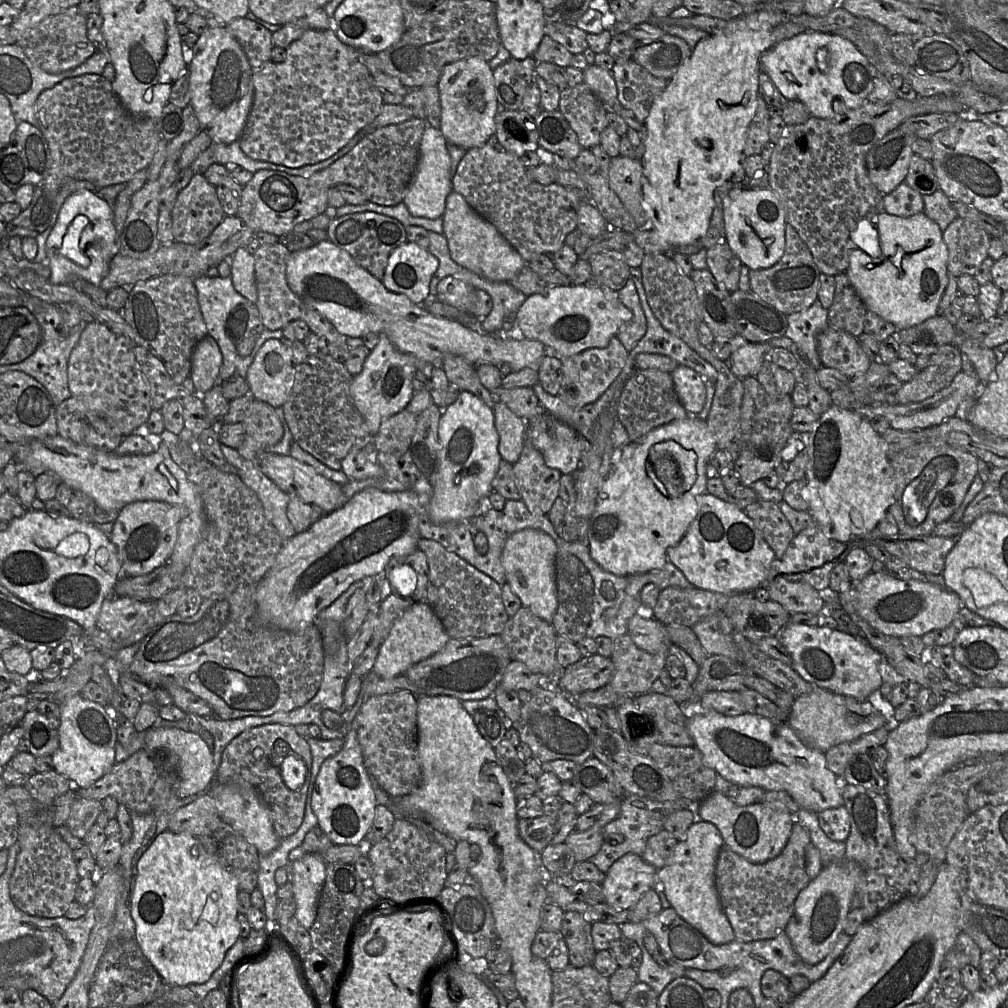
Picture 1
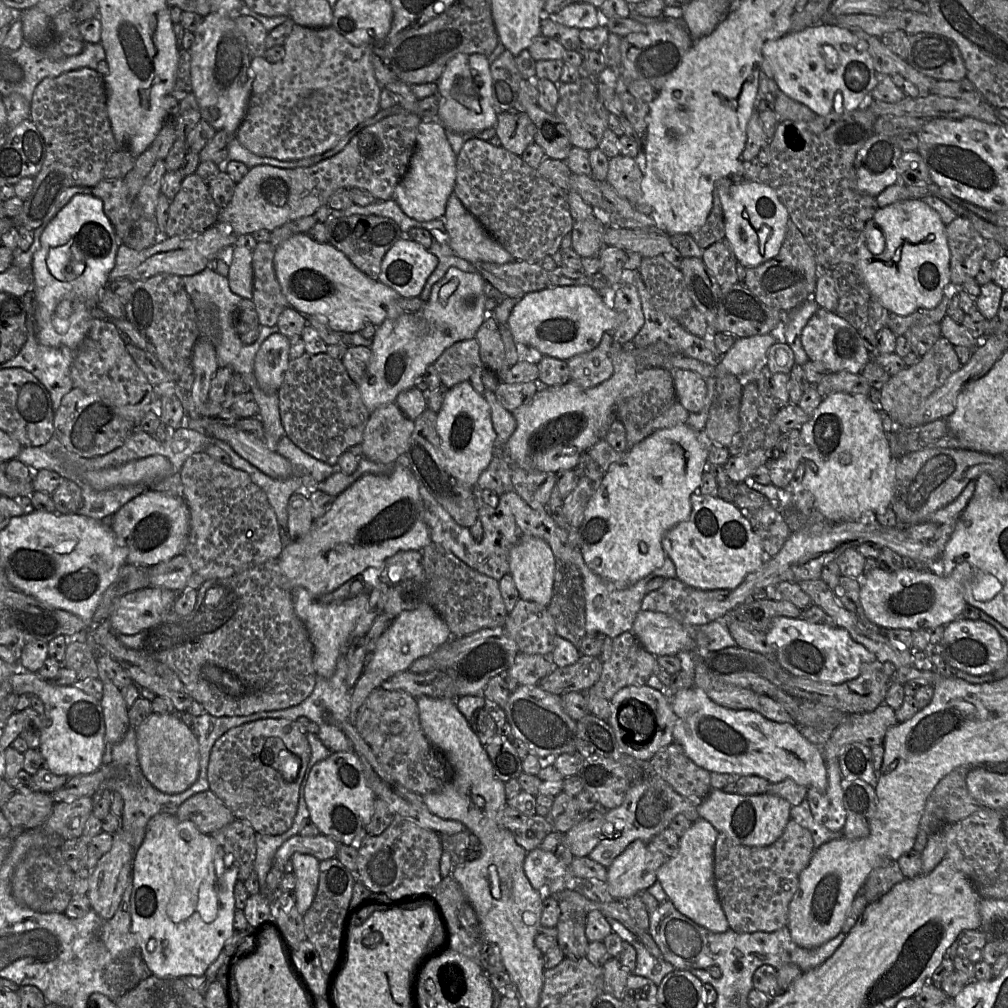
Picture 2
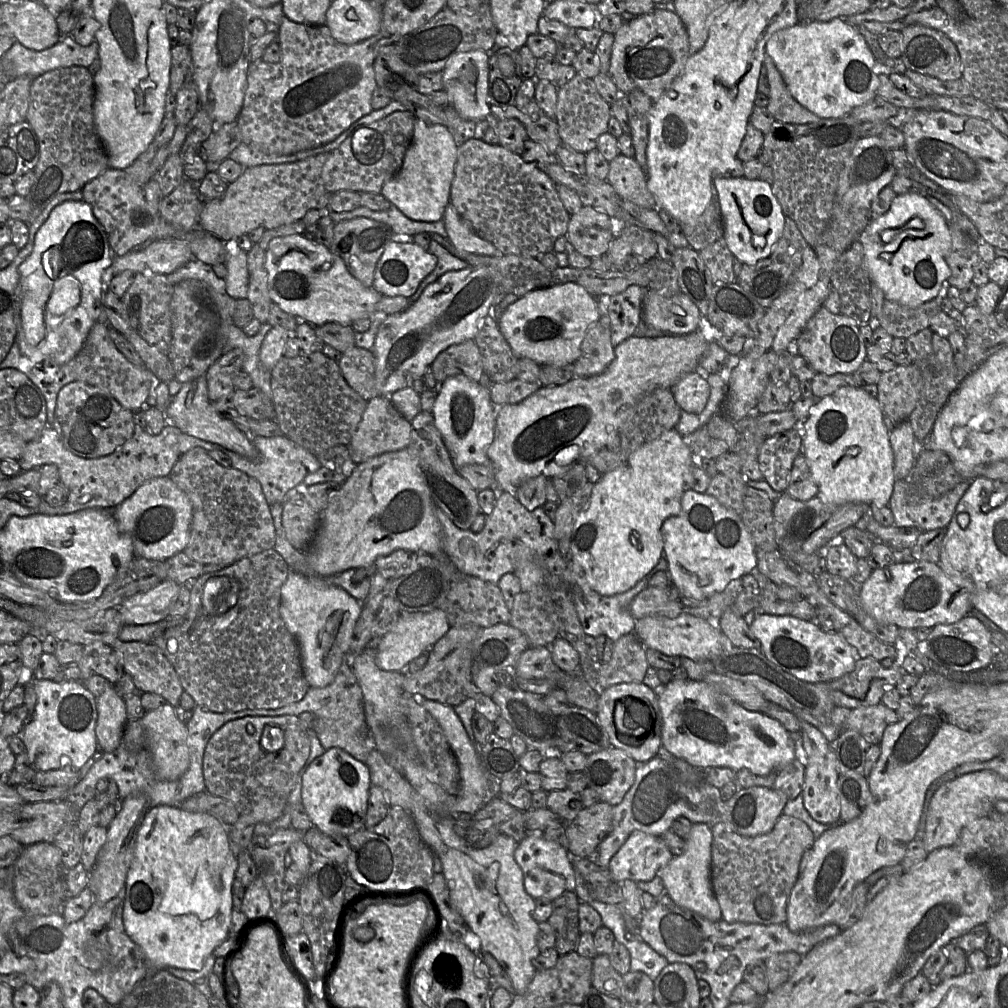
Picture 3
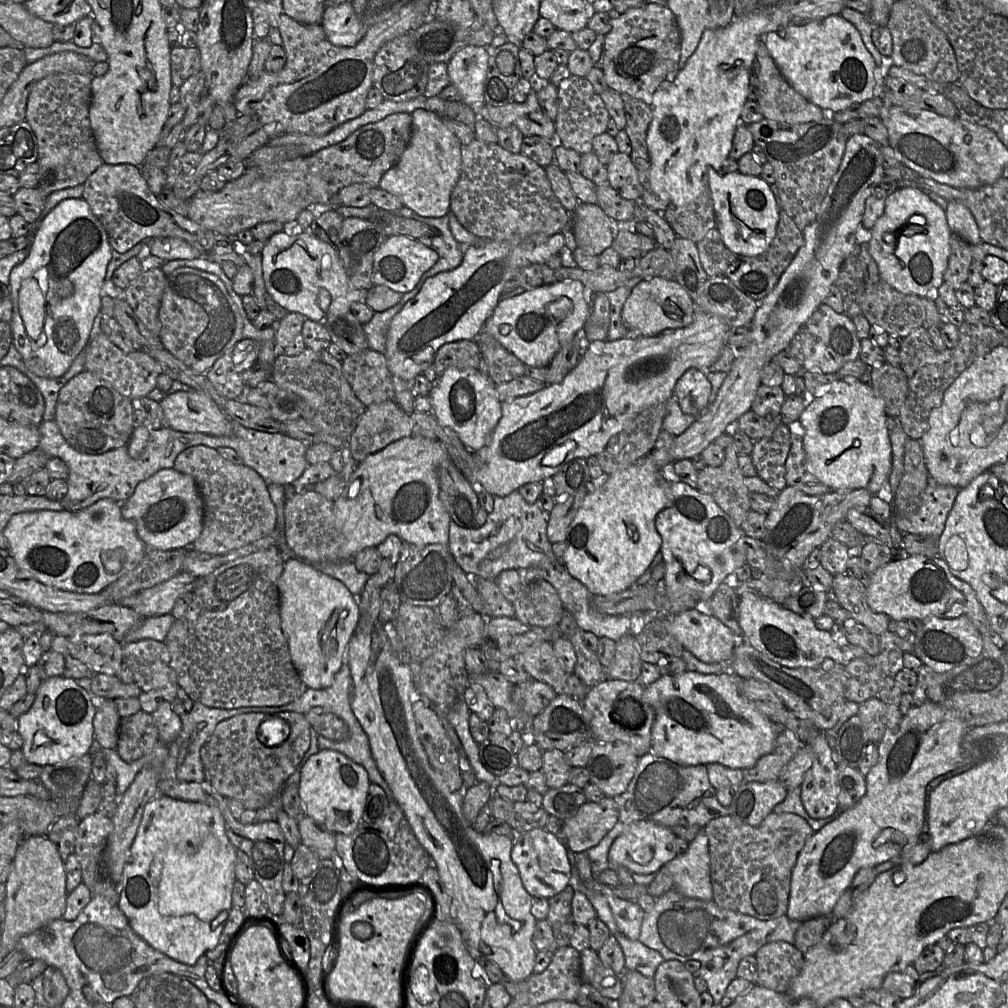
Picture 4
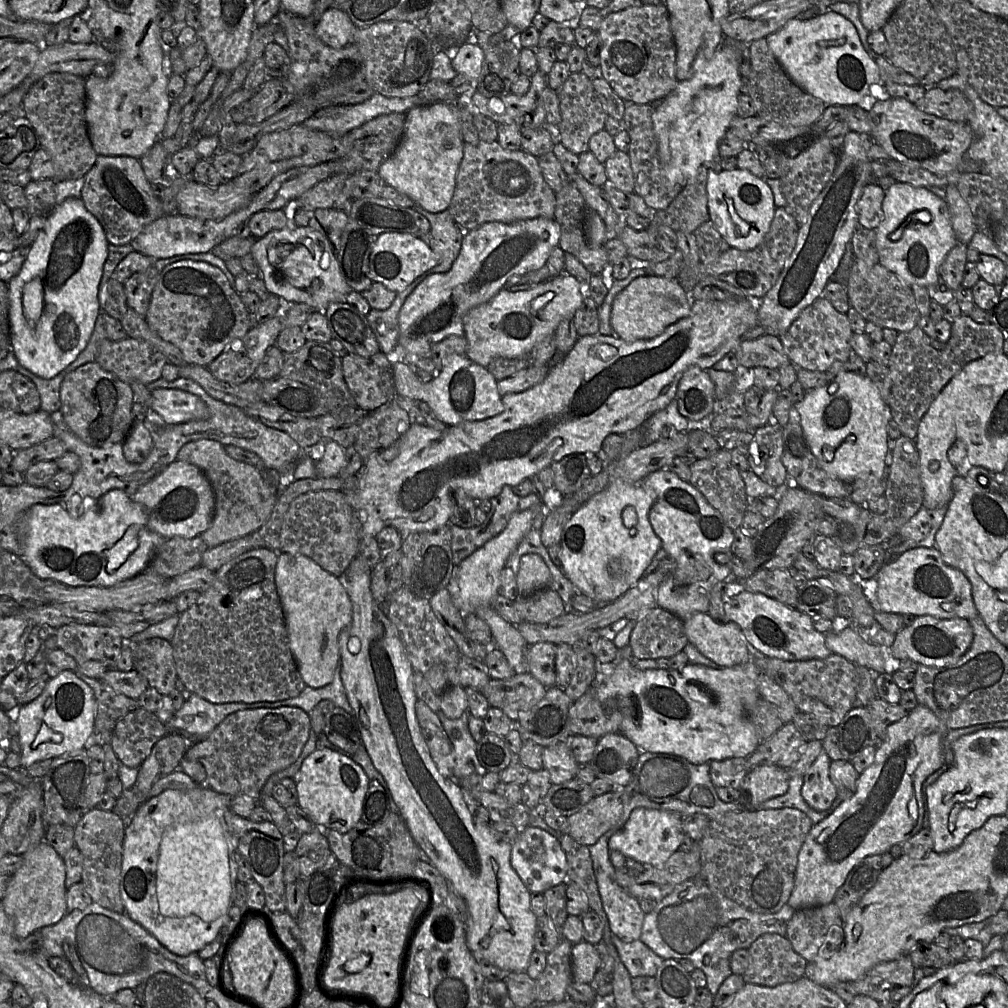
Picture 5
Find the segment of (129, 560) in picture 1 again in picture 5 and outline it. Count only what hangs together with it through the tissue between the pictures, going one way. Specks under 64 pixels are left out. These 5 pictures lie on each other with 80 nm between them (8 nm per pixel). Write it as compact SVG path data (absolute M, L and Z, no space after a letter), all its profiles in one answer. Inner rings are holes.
M180 460L141 486L131 498L144 507L149 530L165 539L200 536L212 524L216 508L214 491L206 475L197 466Z

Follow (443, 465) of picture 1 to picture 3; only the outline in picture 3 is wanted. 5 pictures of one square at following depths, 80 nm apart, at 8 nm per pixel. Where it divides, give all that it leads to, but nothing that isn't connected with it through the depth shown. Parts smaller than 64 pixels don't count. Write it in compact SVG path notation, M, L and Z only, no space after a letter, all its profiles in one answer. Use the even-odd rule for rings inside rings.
M460 374L448 377L434 391L437 396L432 415L457 470L487 461L487 450L495 439L499 408L491 400L490 387Z

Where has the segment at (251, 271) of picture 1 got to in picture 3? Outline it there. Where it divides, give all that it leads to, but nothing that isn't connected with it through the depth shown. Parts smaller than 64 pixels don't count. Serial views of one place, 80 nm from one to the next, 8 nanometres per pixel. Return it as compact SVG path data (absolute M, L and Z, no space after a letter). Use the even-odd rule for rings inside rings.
M234 241L228 243L226 255L227 293L234 299L247 299L249 287L249 270L247 252L238 248Z

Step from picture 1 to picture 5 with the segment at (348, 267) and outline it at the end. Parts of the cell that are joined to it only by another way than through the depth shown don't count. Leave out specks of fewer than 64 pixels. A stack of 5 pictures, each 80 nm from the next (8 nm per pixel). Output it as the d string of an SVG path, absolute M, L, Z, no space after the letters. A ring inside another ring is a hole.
M287 226L282 230L272 231L255 240L250 255L261 270L266 289L269 293L279 297L286 305L305 303L315 311L324 312L331 303L346 302L347 295L352 291L340 272L336 253L330 243L308 226L294 229Z

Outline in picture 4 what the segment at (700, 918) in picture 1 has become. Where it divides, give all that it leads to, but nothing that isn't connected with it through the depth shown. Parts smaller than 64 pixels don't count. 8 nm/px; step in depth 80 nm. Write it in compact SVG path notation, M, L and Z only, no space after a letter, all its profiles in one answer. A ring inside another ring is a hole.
M702 828L689 842L688 850L665 865L674 888L688 898L713 900L709 841Z

